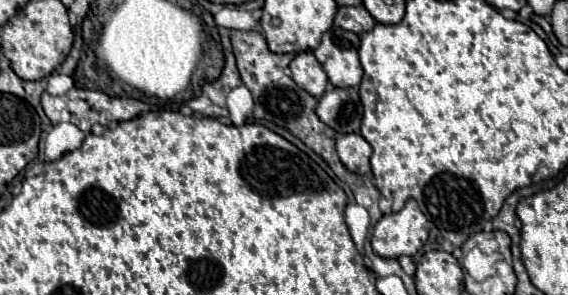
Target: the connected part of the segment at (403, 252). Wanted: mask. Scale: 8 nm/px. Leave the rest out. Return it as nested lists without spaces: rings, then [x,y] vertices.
[[[410,198],[400,212],[386,214],[378,220],[372,230],[372,248],[382,258],[414,256],[428,240],[433,226],[418,208],[416,200]]]

